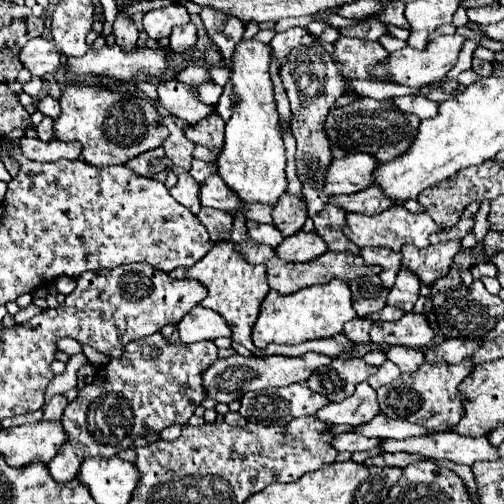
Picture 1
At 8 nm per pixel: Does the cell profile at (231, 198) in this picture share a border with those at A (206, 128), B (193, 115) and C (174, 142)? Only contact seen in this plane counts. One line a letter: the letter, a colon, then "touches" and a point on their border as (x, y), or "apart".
A: apart
B: apart
C: apart

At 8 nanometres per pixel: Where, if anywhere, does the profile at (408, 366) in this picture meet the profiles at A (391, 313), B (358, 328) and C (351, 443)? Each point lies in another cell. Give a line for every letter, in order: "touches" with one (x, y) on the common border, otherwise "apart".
A: apart
B: apart
C: apart

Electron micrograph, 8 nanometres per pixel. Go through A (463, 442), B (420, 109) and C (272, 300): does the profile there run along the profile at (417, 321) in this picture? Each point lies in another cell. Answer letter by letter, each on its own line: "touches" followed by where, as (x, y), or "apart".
A: apart
B: apart
C: apart

